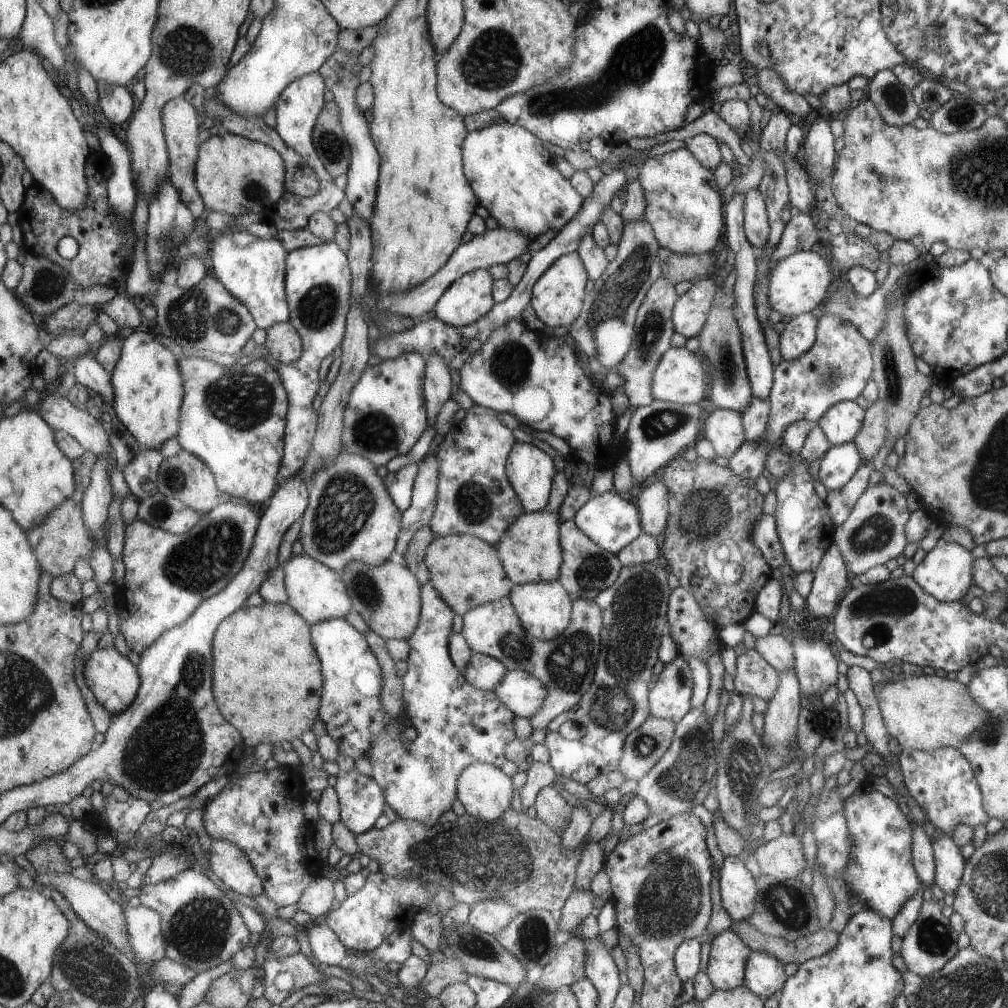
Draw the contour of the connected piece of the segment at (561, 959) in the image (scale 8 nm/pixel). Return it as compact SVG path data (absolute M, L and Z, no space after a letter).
M579 934L573 936L560 946L558 955L547 966L543 968L542 977L538 980L538 986L541 991L548 993L557 993L559 990L571 987L573 983L587 978L586 971L587 947L584 938Z

